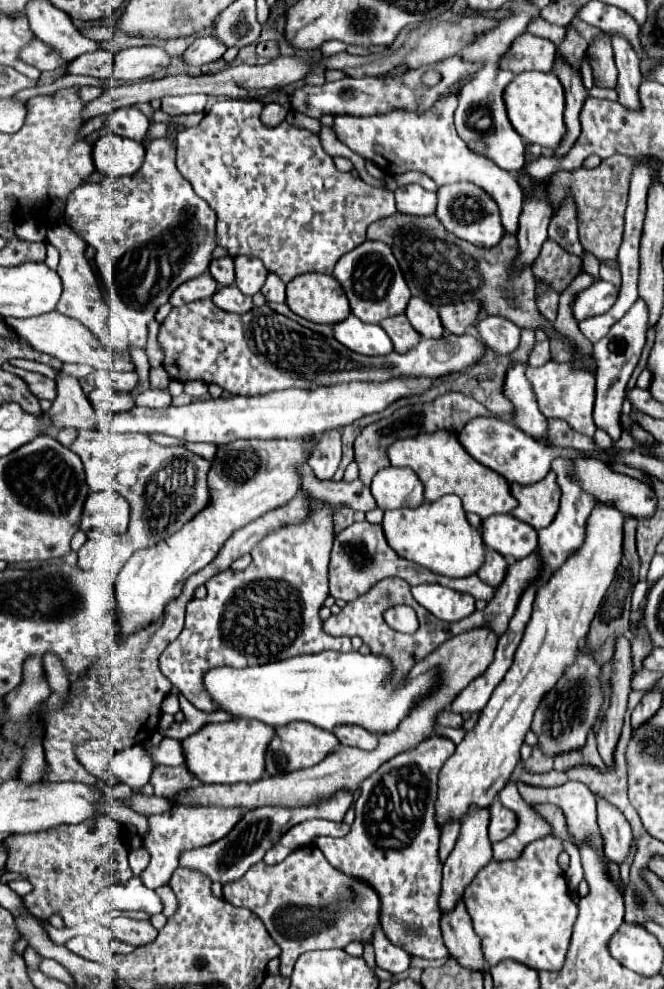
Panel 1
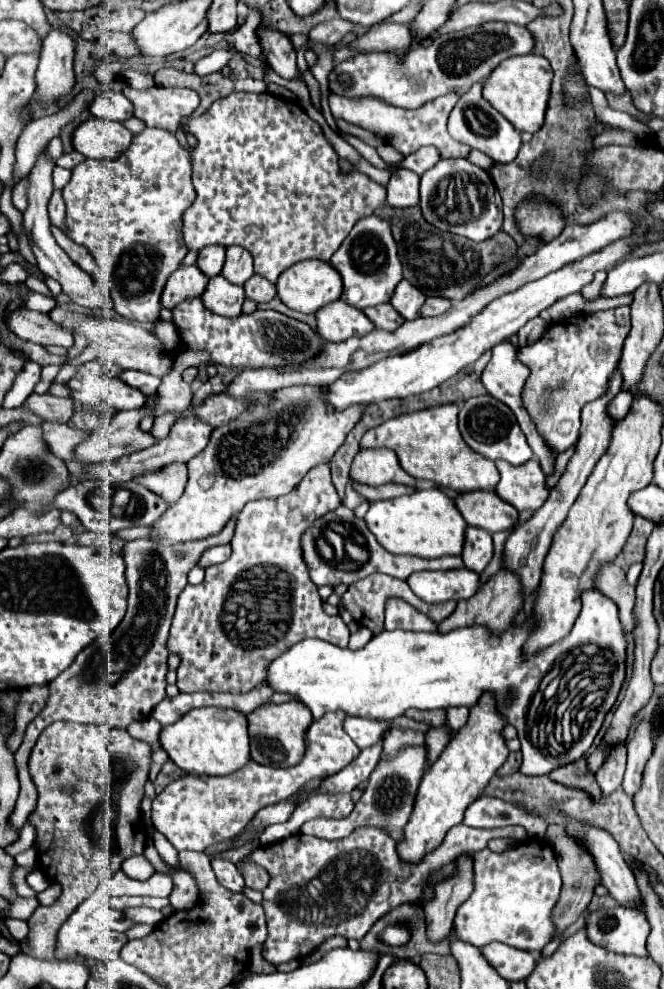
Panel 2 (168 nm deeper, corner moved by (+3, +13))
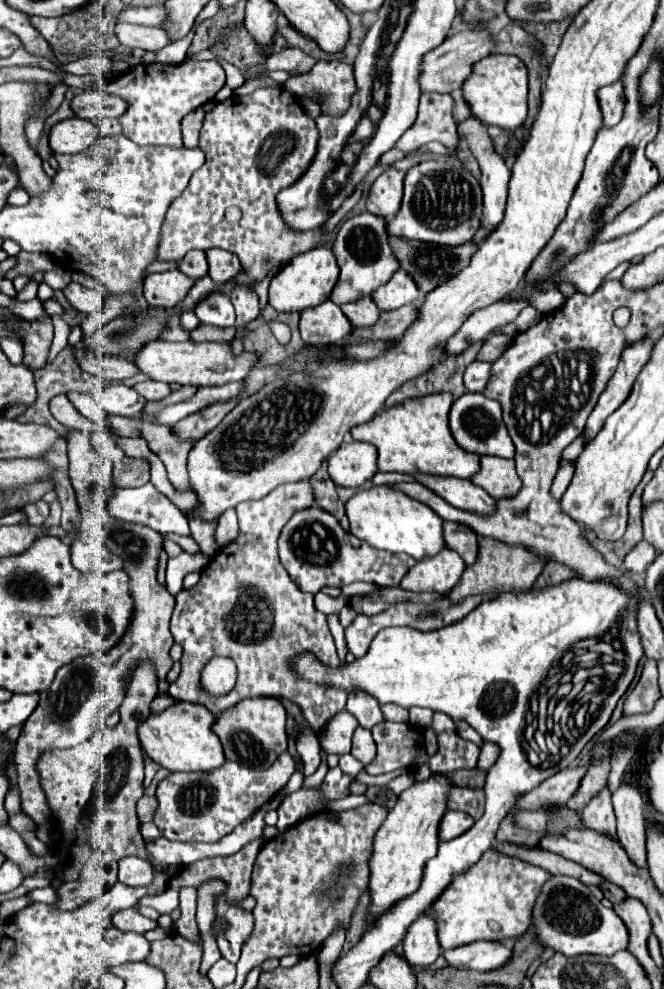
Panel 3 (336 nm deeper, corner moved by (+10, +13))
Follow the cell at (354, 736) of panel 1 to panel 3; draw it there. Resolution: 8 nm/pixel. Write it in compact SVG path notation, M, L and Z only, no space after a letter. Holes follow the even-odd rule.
M357 726L355 734L353 734L351 754L353 754L359 762L363 762L363 764L369 764L369 762L375 758L375 742L373 742L371 730Z

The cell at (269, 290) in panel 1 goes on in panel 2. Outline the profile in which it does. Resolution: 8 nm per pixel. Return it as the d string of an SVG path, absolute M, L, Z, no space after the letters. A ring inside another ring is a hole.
M256 274L244 284L244 292L246 292L246 298L254 300L256 304L270 302L276 296L274 284L268 282L268 280L264 280L262 276L256 276Z

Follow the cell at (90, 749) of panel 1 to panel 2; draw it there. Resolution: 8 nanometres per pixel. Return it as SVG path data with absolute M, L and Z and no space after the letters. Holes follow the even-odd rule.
M56 722L50 724L42 736L38 738L32 756L30 756L30 774L38 788L38 806L30 814L30 822L36 826L36 842L38 842L38 856L40 856L40 868L46 872L46 876L58 884L62 884L62 898L64 898L64 912L38 912L28 920L30 934L28 934L28 954L40 956L40 958L54 958L52 946L56 932L60 924L88 898L96 892L100 902L106 902L106 912L112 909L124 912L128 909L130 896L112 896L108 898L100 888L112 876L120 870L120 864L134 856L142 854L148 842L146 826L142 822L140 814L140 802L144 798L144 784L148 780L150 772L150 760L152 746L148 742L132 738L122 728L84 728L82 724L64 724Z

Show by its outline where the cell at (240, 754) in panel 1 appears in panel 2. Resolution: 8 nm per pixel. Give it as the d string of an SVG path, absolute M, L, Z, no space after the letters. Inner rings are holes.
M196 708L186 712L178 722L164 726L160 730L160 748L166 750L170 760L182 768L188 774L208 774L208 776L226 776L242 768L250 760L250 750L248 750L248 722L246 716L228 710L228 708Z

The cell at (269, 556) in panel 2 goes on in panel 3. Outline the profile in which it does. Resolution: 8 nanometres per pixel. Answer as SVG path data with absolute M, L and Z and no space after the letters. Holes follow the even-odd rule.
M297 482L297 484L281 484L275 488L269 496L253 502L241 502L237 510L239 518L239 534L235 540L231 540L227 546L223 546L215 558L207 564L207 568L201 572L201 580L191 590L181 590L177 594L177 604L171 618L171 634L177 644L183 644L183 656L181 656L181 674L179 678L169 686L169 694L187 702L197 702L207 706L213 714L219 714L237 702L253 696L285 696L291 702L299 704L307 722L317 732L325 720L329 720L333 714L345 708L347 694L335 688L323 688L317 684L309 684L299 680L293 672L287 668L287 660L303 650L311 650L317 654L317 658L325 664L337 666L339 656L333 642L333 636L329 632L315 632L315 604L311 592L301 592L297 584L287 576L279 556L277 556L277 540L281 534L281 528L287 524L287 520L293 516L293 512L305 510L315 504L313 488L311 484ZM213 656L229 656L237 664L237 684L235 688L225 696L209 696L207 692L201 692L201 668L207 664Z

